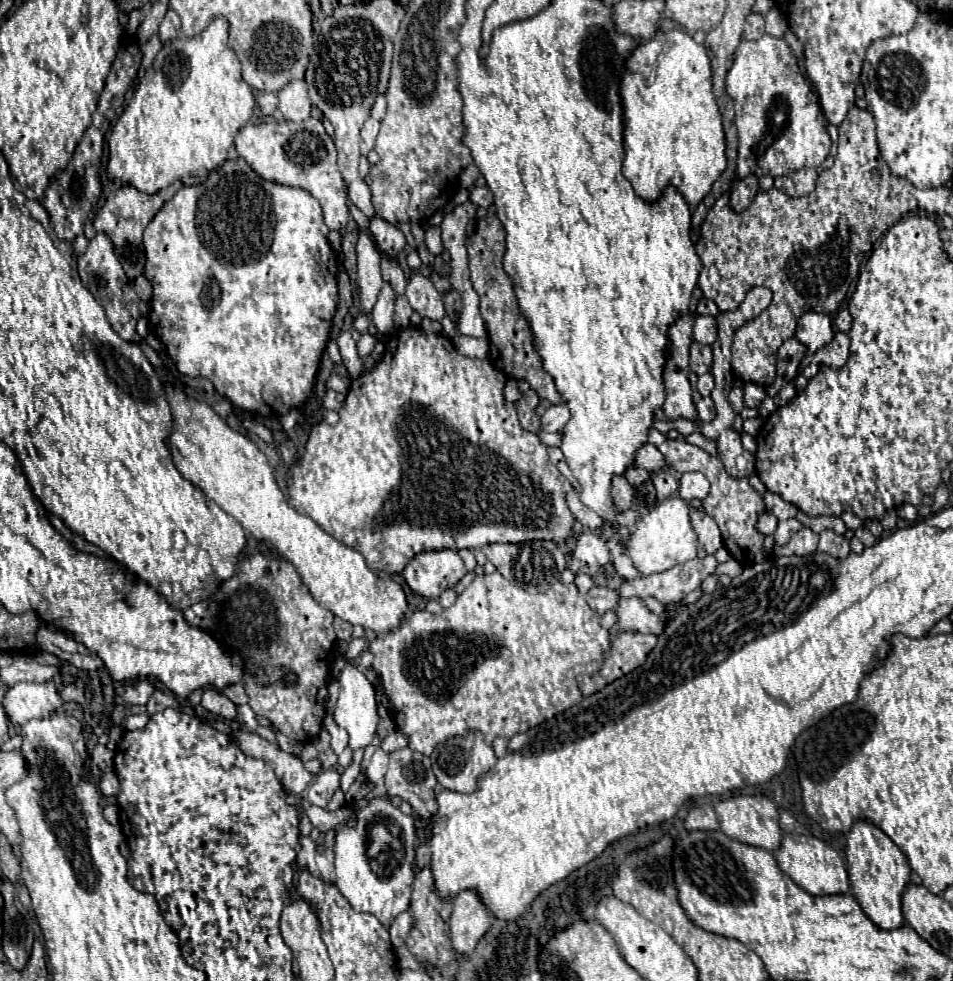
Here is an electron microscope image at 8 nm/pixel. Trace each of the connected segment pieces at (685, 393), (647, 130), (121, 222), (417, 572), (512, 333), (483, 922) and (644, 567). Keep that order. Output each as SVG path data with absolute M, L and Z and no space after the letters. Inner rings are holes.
M687 313L687 315L679 315L675 319L675 323L669 325L667 331L667 359L663 365L663 383L665 383L665 403L663 403L663 413L667 415L667 419L697 419L697 411L695 411L695 403L691 397L691 385L689 385L689 347L691 347L691 333L693 333L693 323L695 323L695 313Z
M671 29L657 33L655 39L641 43L629 57L629 73L623 73L621 101L625 117L625 161L623 175L631 181L635 193L645 201L655 201L663 195L663 189L673 183L689 205L697 205L709 191L715 179L727 165L725 155L725 131L722 115L715 103L711 85L711 65L703 45L683 29Z
M123 185L119 191L115 191L105 205L101 207L101 211L95 217L95 229L109 233L109 239L115 245L115 251L121 253L123 249L123 257L119 257L125 273L129 277L139 277L145 269L145 249L143 249L143 229L147 227L147 223L153 219L153 215L161 209L161 205L169 199L167 189L159 191L155 195L147 195L141 193L139 189L135 189L133 185Z
M449 549L419 553L403 571L407 585L427 599L439 599L439 595L445 589L453 589L465 573L463 559L457 551Z
M487 215L485 219L477 221L477 229L473 237L467 239L467 253L469 253L469 269L471 269L471 281L475 291L481 297L481 317L489 331L489 357L491 363L503 371L511 379L525 379L529 385L539 393L539 397L561 403L561 395L557 393L555 381L549 373L541 367L541 357L535 351L535 339L531 333L531 327L527 319L521 315L517 297L513 293L513 281L503 271L503 255L505 255L505 229L503 223L497 219L497 215Z
M475 889L461 891L453 901L453 913L449 919L449 939L451 947L459 955L467 955L475 949L477 941L491 927L493 915L483 905Z
M669 497L659 501L637 523L627 543L627 555L641 575L653 575L679 565L681 561L697 557L697 533L689 521L689 503L681 497Z

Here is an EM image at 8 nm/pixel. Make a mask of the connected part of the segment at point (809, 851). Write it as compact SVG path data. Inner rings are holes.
M783 833L781 847L773 851L773 857L783 873L787 873L801 889L811 895L835 895L835 893L849 893L849 875L845 869L843 859L839 853L825 845L821 839L813 835L795 835Z

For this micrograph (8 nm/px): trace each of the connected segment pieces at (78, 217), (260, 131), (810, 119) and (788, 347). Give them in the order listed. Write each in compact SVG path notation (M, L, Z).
M91 125L83 139L79 141L79 145L75 147L75 153L71 157L71 161L67 163L67 167L57 173L57 177L49 183L49 187L45 189L43 195L43 205L51 217L51 225L53 231L67 241L73 241L77 235L83 233L83 225L89 219L93 205L97 205L99 197L101 197L101 179L99 179L99 171L101 171L101 159L103 159L103 137L105 137L105 127L95 127Z
M309 117L303 123L261 123L245 125L235 137L237 153L267 181L275 181L289 187L307 189L323 209L323 217L329 229L343 229L349 219L347 195L343 191L343 177L337 169L337 151L333 139L325 133L319 119Z
M763 35L757 41L741 41L735 63L727 73L727 93L735 103L735 125L739 131L739 157L737 157L737 177L743 179L749 173L763 177L771 173L771 167L777 165L777 175L789 175L805 167L821 167L829 155L831 139L825 127L825 117L819 107L819 99L805 83L799 73L797 59L793 57L785 39L773 35Z
M797 337L787 339L779 347L779 351L777 351L777 363L775 363L777 377L775 377L773 385L769 385L769 389L767 389L767 395L769 397L775 397L777 395L777 389L781 389L783 385L787 385L789 381L795 379L797 369L799 369L799 363L805 357L805 353L807 353L807 347Z

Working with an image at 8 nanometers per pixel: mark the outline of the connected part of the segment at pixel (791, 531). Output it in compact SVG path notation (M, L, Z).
M785 519L785 521L779 521L775 533L773 533L773 541L775 545L787 545L789 539L801 529L803 525L797 521L797 519Z

